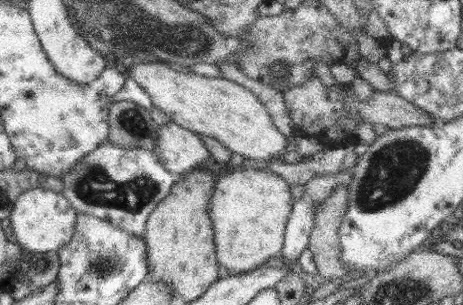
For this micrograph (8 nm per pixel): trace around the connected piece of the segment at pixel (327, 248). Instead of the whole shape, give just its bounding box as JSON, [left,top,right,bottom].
[307,185,348,282]

